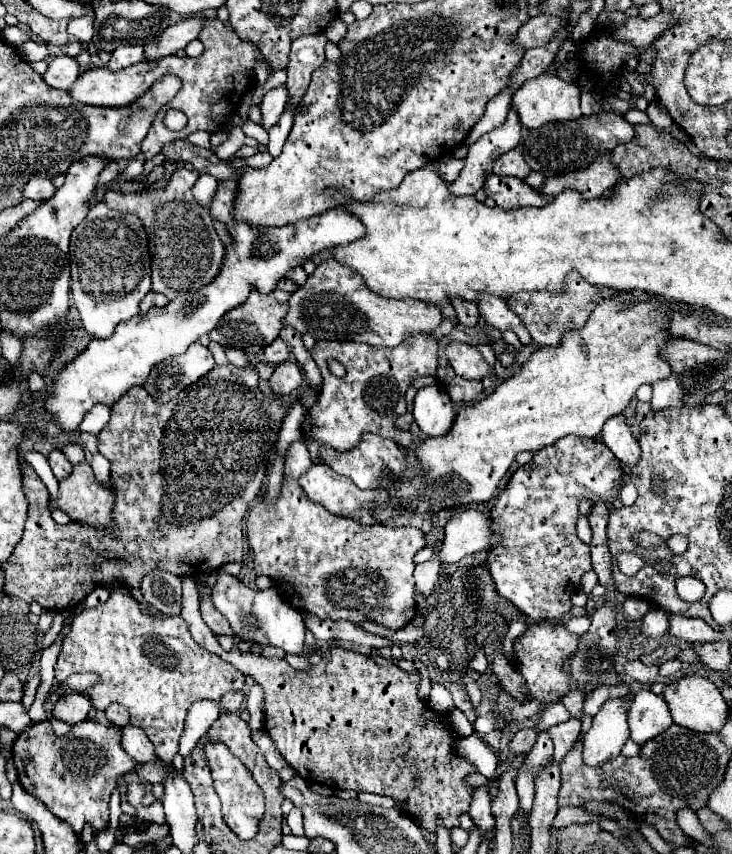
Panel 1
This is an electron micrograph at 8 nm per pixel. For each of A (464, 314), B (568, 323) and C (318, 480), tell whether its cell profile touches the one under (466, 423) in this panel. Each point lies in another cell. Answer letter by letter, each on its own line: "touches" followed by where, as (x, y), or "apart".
A: apart
B: touches (574, 329)
C: touches (385, 491)

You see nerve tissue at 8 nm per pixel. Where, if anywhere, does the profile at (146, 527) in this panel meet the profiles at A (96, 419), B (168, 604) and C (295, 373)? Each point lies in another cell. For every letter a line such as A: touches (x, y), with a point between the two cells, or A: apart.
A: touches (106, 423)
B: touches (159, 569)
C: touches (286, 393)

